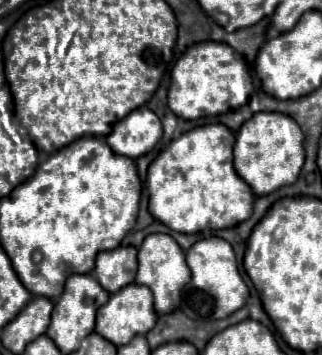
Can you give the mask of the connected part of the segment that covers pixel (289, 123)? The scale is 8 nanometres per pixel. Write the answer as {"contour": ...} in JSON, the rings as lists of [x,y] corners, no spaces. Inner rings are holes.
{"contour":[[[257,112],[237,132],[235,170],[249,184],[255,196],[265,196],[281,186],[295,184],[305,162],[303,140],[305,136],[293,118],[277,112]]]}

